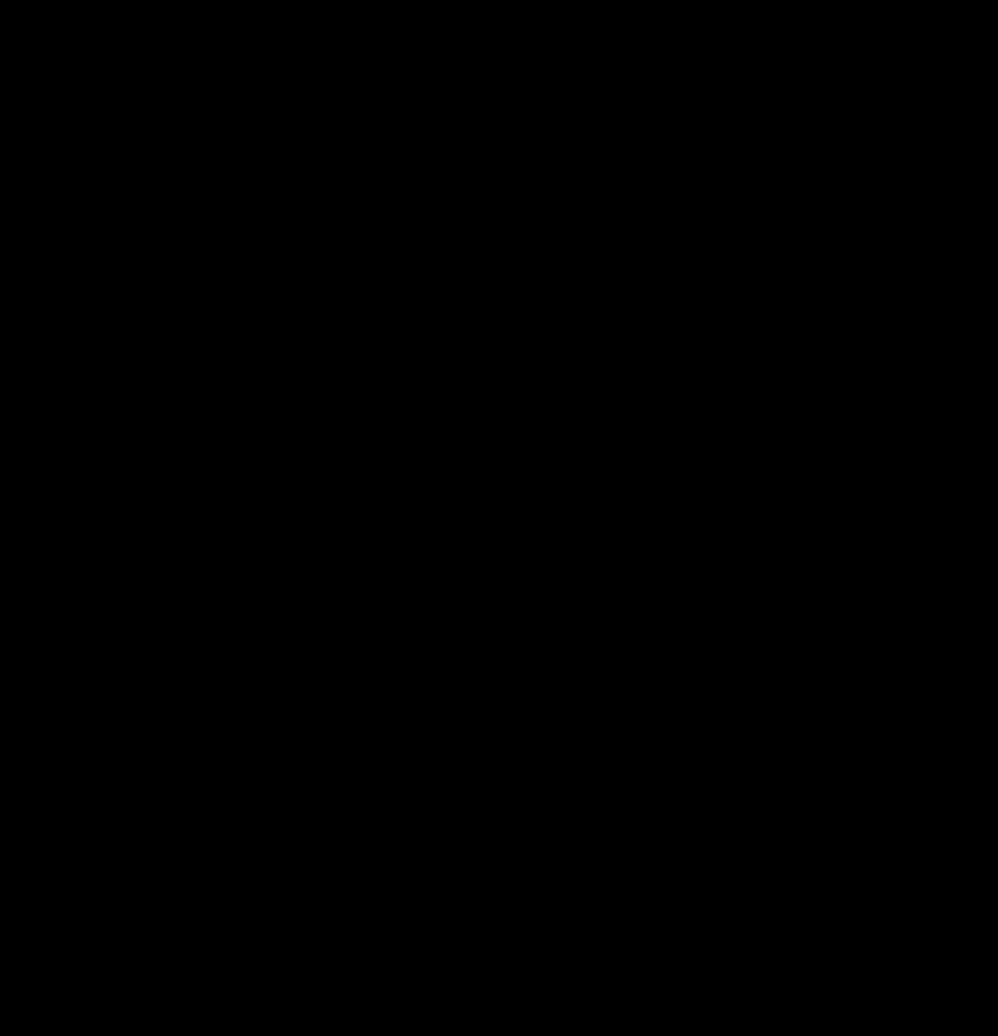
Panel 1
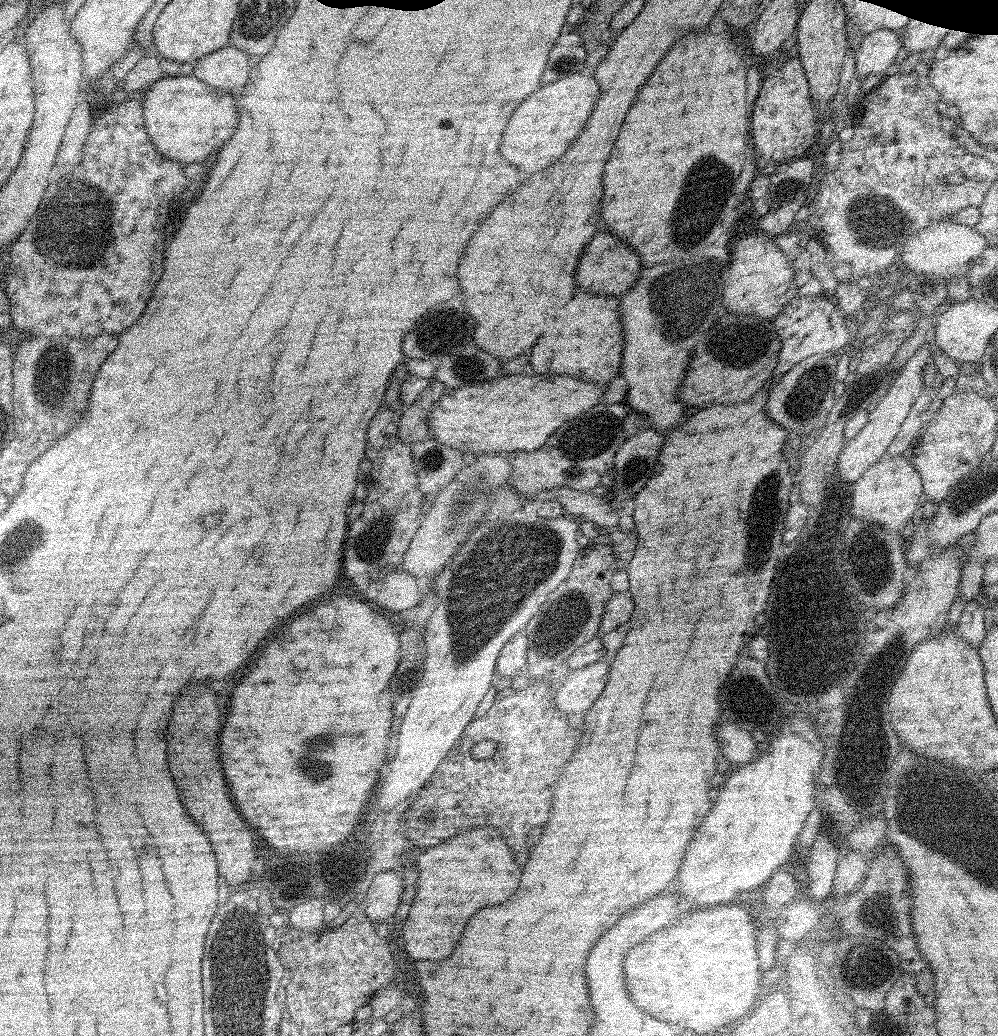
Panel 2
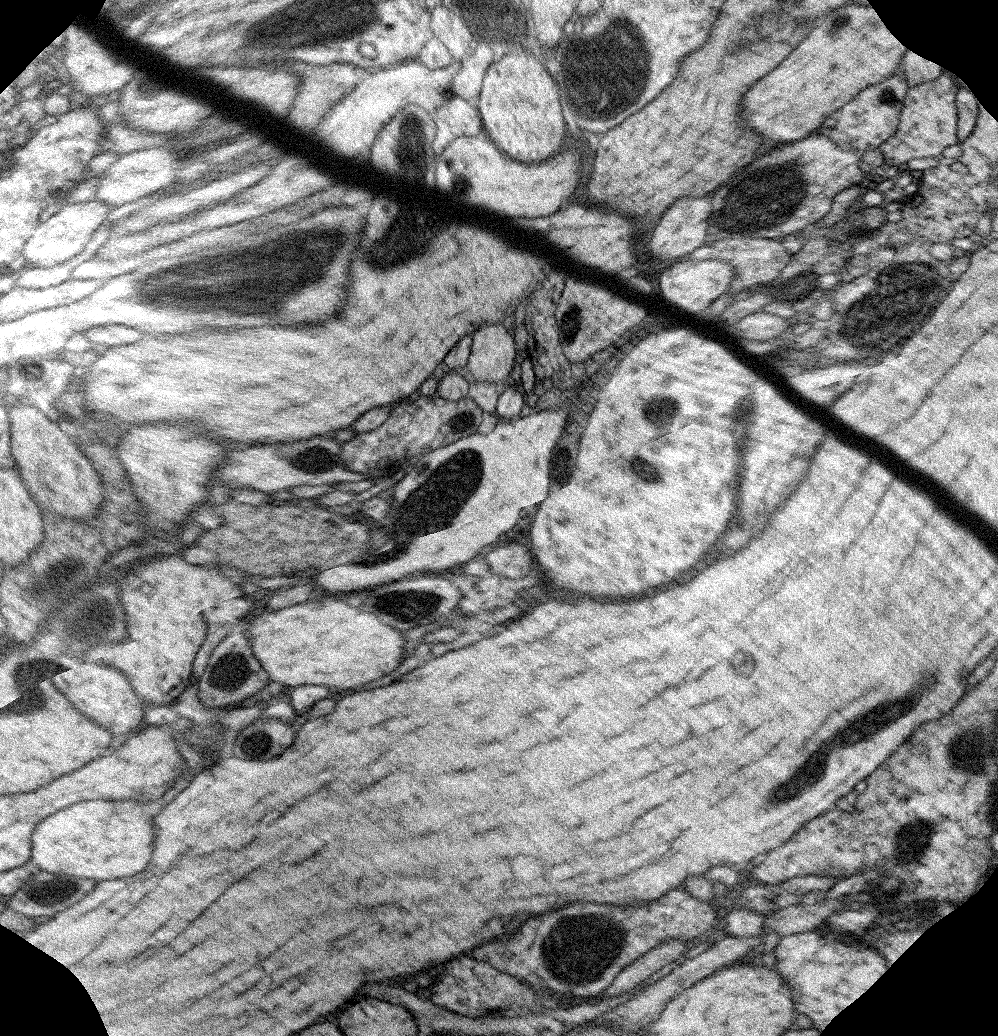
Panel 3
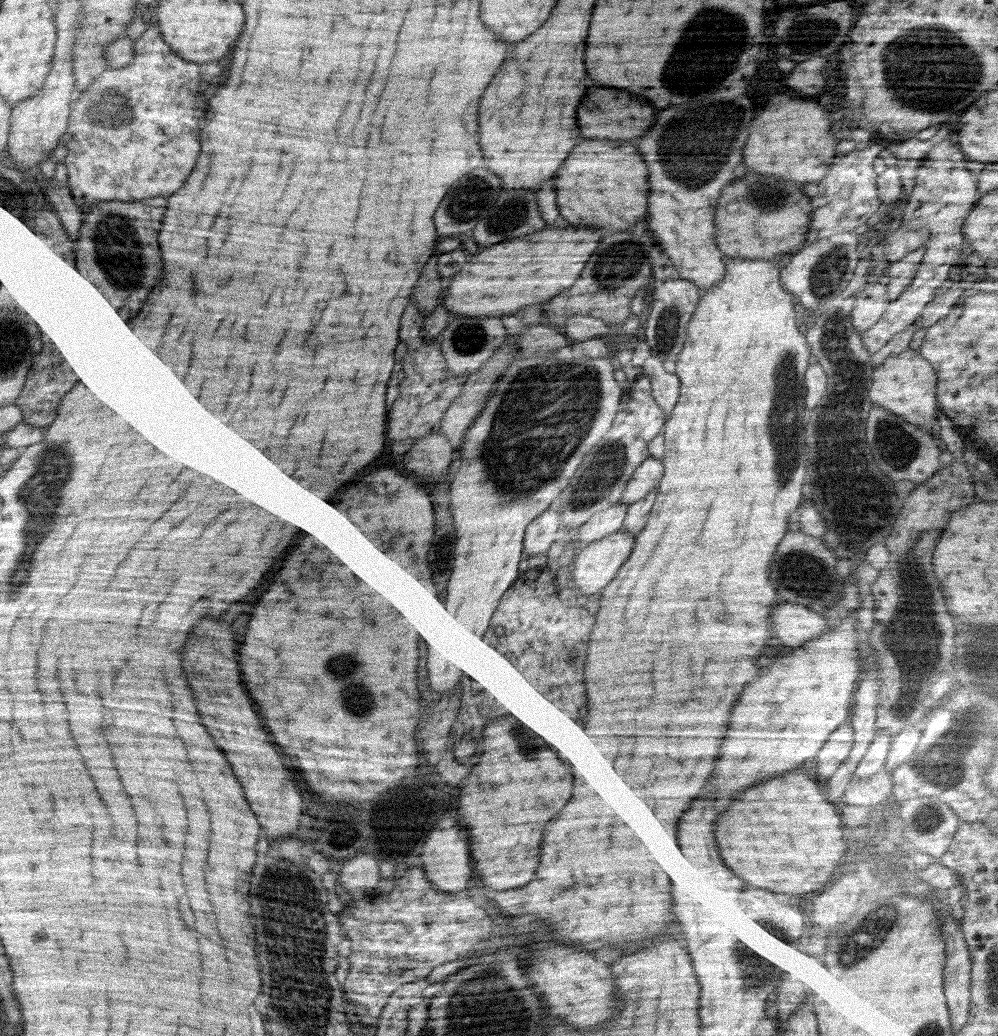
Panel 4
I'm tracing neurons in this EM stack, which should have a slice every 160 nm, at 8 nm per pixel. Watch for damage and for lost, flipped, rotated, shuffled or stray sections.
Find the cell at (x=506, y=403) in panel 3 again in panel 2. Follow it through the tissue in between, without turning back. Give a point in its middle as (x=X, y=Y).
(x=510, y=659)

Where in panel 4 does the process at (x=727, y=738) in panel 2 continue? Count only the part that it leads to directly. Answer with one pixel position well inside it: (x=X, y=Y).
(x=794, y=623)

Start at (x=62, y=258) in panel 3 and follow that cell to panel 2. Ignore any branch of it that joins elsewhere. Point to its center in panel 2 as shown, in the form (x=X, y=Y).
(x=887, y=490)

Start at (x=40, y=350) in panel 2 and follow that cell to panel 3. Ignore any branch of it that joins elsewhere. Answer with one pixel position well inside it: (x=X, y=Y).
(x=553, y=952)

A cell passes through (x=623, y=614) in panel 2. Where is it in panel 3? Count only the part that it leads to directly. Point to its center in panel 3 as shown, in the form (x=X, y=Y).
(x=451, y=385)

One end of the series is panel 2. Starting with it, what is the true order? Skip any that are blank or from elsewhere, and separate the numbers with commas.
2, 4, 3

